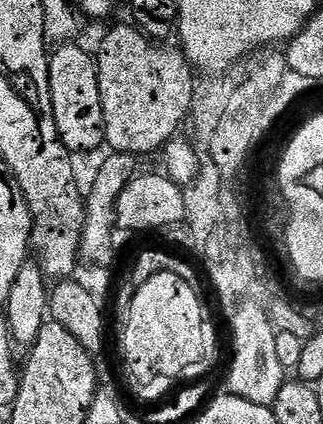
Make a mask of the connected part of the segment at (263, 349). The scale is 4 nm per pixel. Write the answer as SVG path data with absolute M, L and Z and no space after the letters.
M256 302L244 303L235 314L232 324L234 326L234 362L227 387L239 398L271 407L288 378L283 365L277 359L277 330L270 321L267 309Z

